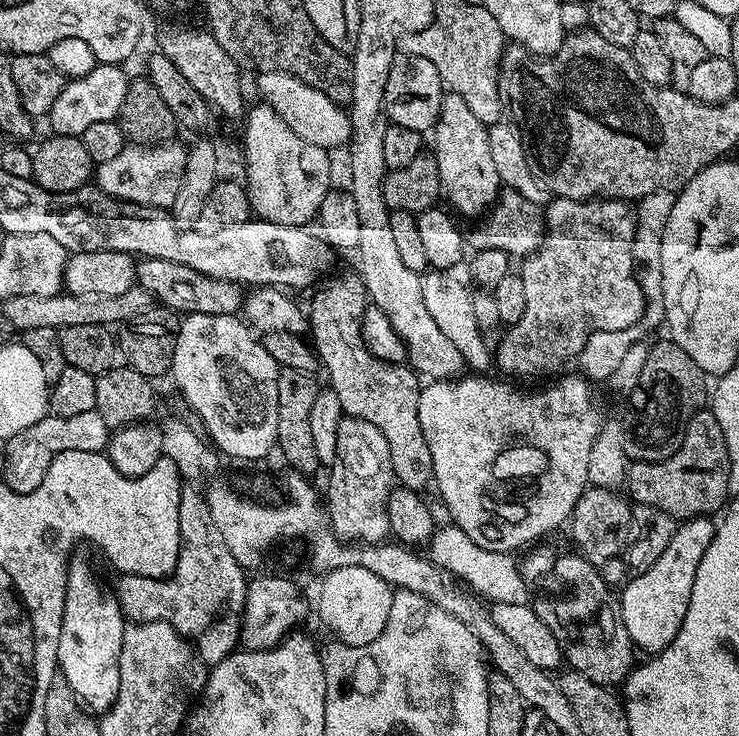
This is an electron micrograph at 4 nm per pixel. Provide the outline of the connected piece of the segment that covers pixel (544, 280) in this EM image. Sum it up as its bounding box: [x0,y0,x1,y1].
[494,198,646,376]

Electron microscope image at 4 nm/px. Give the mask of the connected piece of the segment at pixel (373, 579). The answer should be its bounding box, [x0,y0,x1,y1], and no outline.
[314,564,393,646]

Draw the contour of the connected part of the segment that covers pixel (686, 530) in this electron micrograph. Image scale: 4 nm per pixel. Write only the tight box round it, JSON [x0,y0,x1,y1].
[619,516,716,654]

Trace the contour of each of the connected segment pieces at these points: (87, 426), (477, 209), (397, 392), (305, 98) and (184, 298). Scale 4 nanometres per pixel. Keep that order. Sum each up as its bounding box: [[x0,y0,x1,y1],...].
[[3,411,110,494],[434,91,502,217],[306,271,434,493],[260,72,352,150],[136,258,246,316]]

